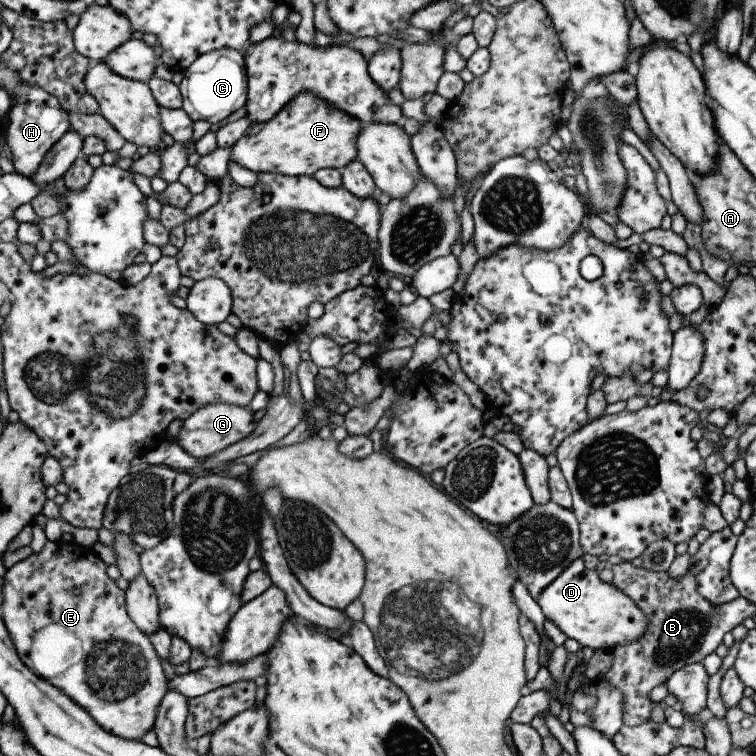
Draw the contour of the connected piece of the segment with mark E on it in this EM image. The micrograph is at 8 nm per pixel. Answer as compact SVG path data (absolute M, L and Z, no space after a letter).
M62 539L58 541L46 541L40 552L31 552L27 558L7 568L4 579L5 583L2 587L4 597L2 618L16 647L17 655L33 673L36 673L36 676L48 680L50 684L60 688L64 694L68 694L74 702L78 702L106 732L111 732L113 735L125 738L126 740L141 741L146 732L153 730L160 701L169 690L169 680L164 675L164 670L160 663L161 658L152 646L150 636L143 633L130 616L128 616L126 612L127 608L125 607L125 592L118 588L115 582L108 577L106 573L107 566L98 557L98 554L94 552L92 547L63 541Z

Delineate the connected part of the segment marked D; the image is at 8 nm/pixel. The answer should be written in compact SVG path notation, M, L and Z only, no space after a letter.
M582 558L572 561L538 597L546 619L552 620L558 628L582 646L610 649L622 647L642 638L649 620L640 607L613 583L602 581L599 572L588 569Z

